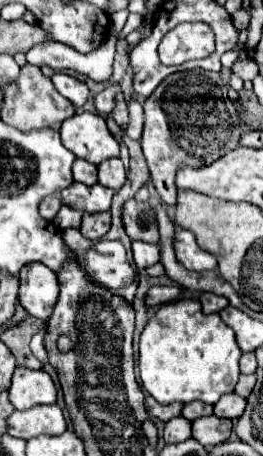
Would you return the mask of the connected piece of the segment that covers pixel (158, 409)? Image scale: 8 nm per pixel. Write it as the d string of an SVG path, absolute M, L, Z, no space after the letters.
M146 395L146 409L152 417L158 417L160 421L170 421L172 417L178 417L182 411L182 403L170 403L170 405L158 405L158 401L154 401L154 397Z

